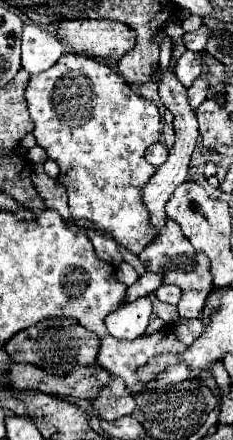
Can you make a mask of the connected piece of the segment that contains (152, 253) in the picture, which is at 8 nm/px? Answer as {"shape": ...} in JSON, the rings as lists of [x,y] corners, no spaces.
{"shape":[[[167,219],[165,231],[139,253],[139,259],[147,271],[163,275],[163,283],[173,283],[181,289],[183,297],[177,305],[179,317],[185,317],[185,319],[199,317],[199,313],[205,305],[205,299],[207,299],[209,291],[213,289],[213,279],[209,273],[209,261],[205,259],[205,255],[199,255],[199,251],[189,243],[189,239],[183,235],[179,223],[173,223],[173,219]]]}

